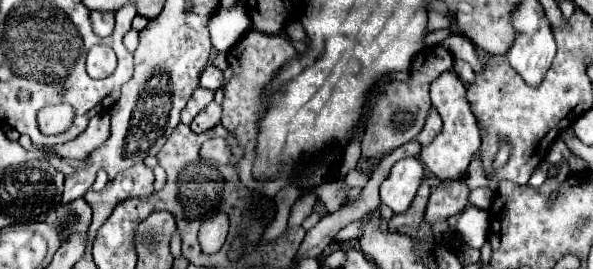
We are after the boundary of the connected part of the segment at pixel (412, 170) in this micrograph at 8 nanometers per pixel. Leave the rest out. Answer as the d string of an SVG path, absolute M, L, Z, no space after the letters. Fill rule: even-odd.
M416 157L400 159L388 179L380 185L380 199L384 205L388 205L394 213L402 213L410 207L416 189L424 177L424 167Z

